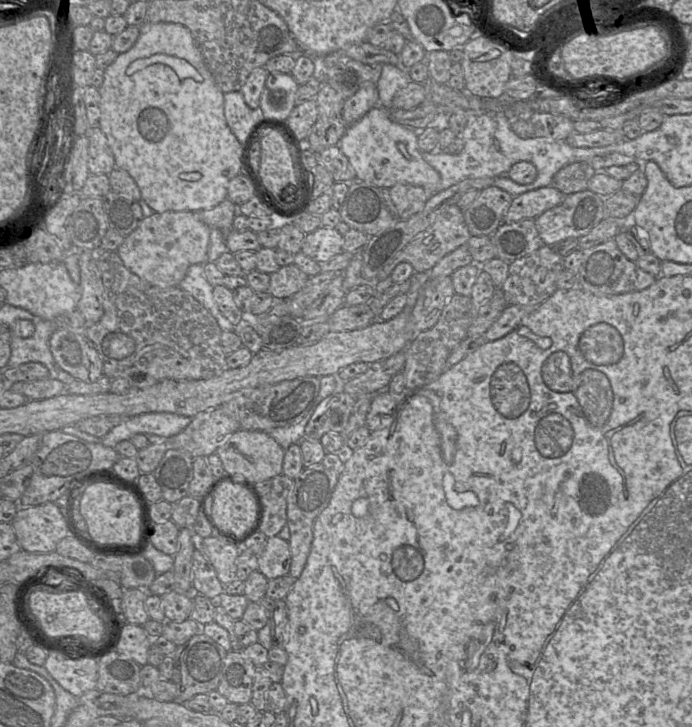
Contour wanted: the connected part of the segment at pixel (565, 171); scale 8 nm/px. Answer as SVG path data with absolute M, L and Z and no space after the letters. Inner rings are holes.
M574 162L564 166L553 177L552 186L565 195L587 190L589 187L589 180L596 173L596 170L590 162Z

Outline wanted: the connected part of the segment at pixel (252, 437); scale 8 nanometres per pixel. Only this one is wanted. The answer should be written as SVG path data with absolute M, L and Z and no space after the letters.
M239 429L228 437L216 450L225 471L242 474L252 481L273 479L281 475L285 450L267 432Z

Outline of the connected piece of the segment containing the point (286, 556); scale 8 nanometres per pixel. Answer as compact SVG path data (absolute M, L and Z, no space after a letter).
M279 536L269 537L264 550L258 555L258 570L269 580L288 575L290 566L289 541Z

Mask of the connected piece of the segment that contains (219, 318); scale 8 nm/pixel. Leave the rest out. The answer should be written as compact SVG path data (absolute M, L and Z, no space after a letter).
M202 264L190 266L178 286L199 301L211 313L222 331L236 330L236 327L219 310L213 297L214 287L207 281Z

